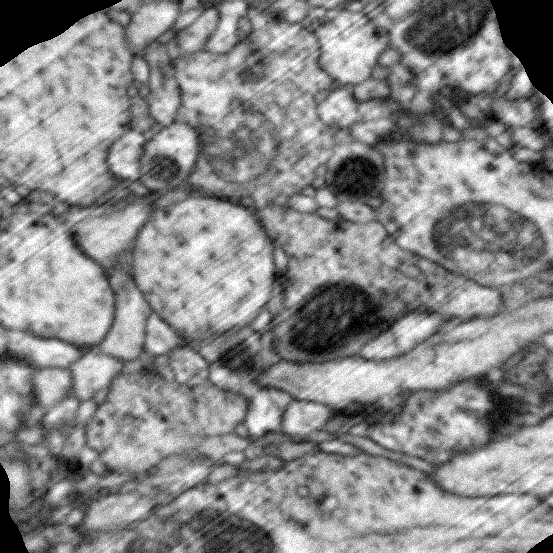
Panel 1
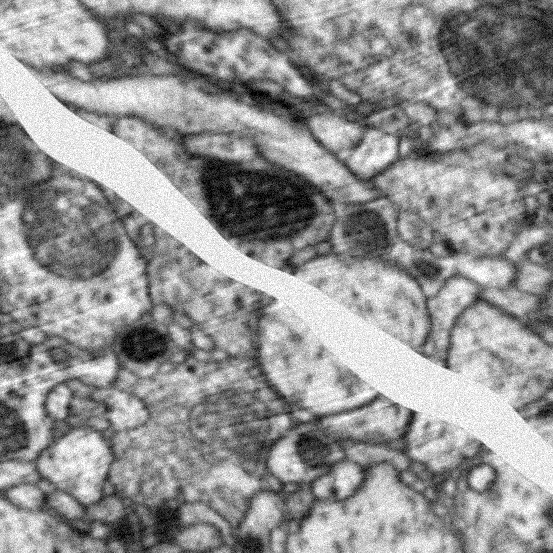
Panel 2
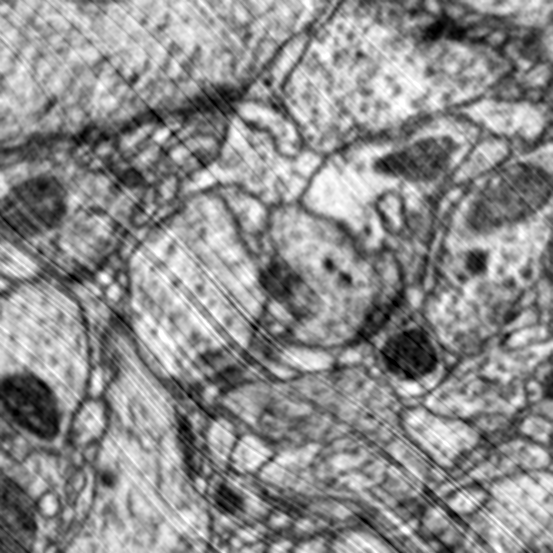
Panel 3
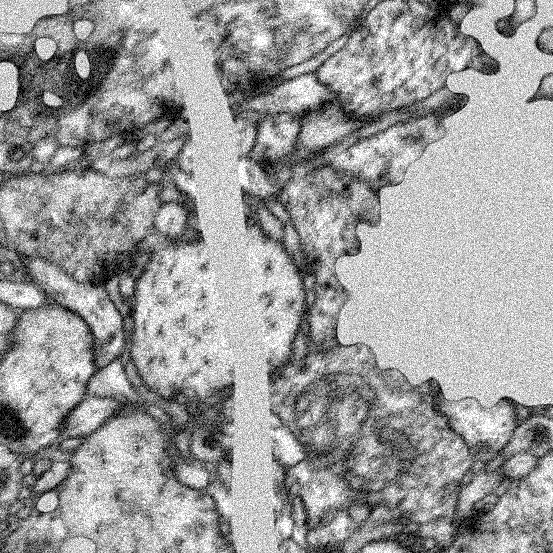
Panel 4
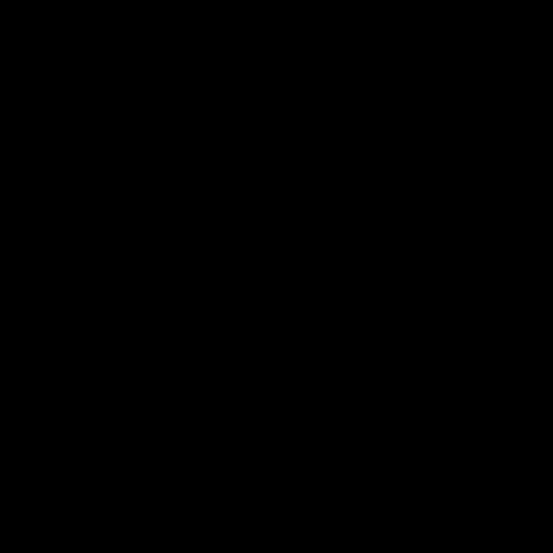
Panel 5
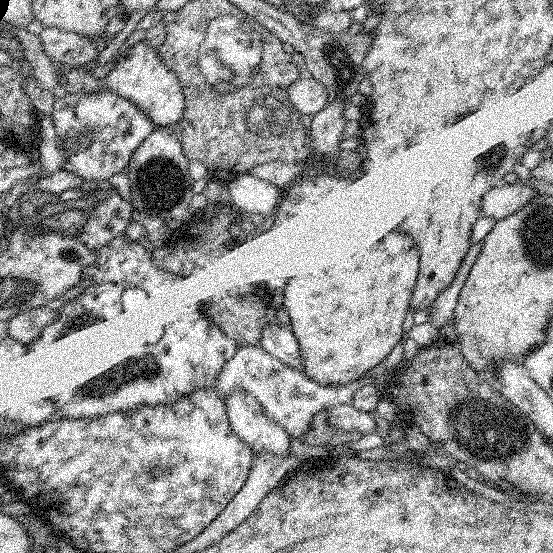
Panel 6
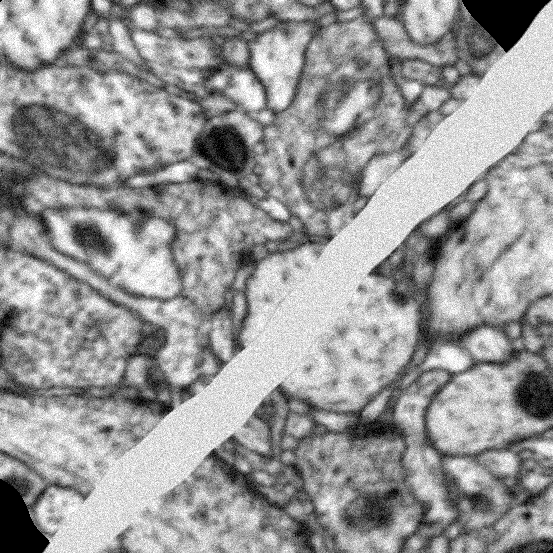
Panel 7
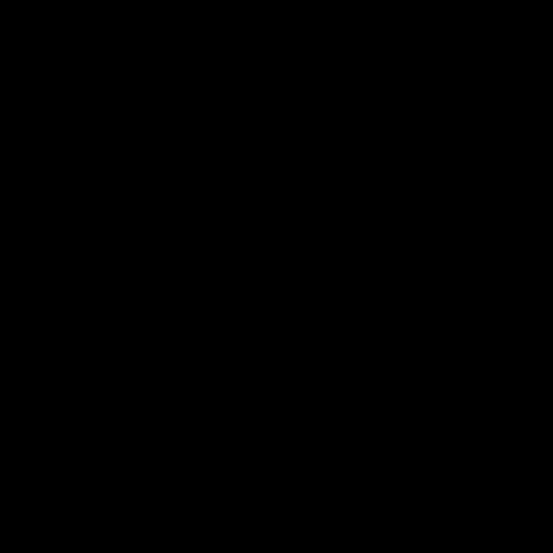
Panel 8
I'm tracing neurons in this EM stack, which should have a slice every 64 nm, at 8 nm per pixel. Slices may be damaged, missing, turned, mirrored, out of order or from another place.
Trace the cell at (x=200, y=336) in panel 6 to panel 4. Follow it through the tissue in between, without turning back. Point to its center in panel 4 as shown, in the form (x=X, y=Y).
(x=398, y=155)

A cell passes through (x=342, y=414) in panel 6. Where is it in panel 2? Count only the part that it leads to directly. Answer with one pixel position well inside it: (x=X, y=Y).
(x=340, y=138)

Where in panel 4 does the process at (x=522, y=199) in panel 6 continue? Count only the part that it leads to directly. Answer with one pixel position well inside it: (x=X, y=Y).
(x=90, y=415)

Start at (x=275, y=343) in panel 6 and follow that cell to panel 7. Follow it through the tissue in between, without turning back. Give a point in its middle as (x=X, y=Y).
(x=220, y=339)

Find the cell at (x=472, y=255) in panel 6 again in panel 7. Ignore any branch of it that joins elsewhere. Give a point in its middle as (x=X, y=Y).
(x=421, y=463)

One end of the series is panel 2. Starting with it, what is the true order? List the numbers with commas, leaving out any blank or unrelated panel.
2, 1, 4, 7, 3, 6

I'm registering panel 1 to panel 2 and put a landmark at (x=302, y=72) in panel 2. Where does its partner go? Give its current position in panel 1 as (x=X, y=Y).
(x=375, y=445)

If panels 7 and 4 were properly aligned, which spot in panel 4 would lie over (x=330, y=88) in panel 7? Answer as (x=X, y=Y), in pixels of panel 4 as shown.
(x=405, y=445)

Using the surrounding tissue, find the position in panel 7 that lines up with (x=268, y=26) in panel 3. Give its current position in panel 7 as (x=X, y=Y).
(x=89, y=424)

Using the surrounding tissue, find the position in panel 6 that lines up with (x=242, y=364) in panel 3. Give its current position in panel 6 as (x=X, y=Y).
(x=293, y=183)

